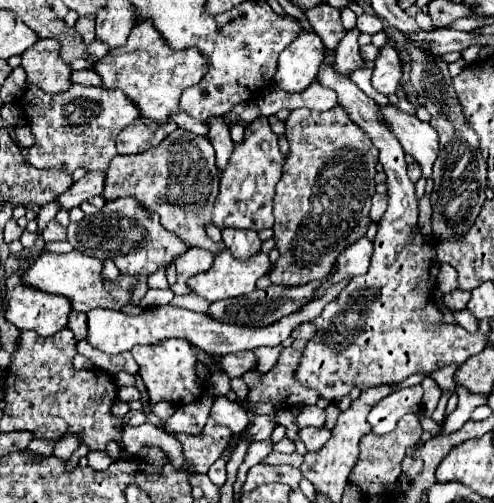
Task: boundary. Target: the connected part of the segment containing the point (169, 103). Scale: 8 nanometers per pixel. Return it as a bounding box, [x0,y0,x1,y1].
[95,20,207,120]

